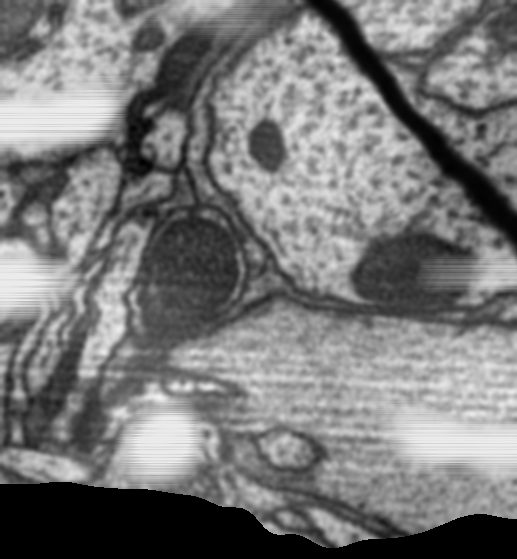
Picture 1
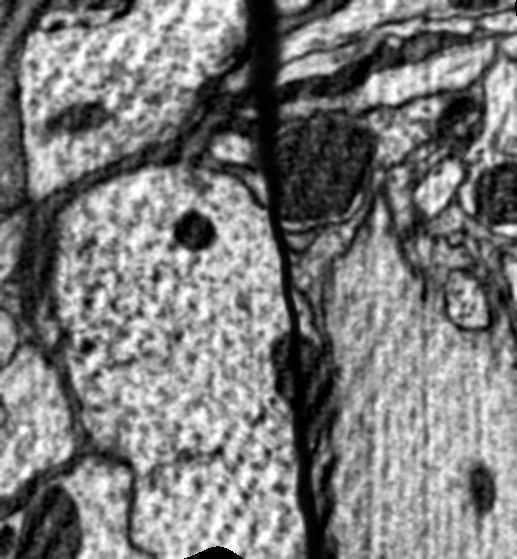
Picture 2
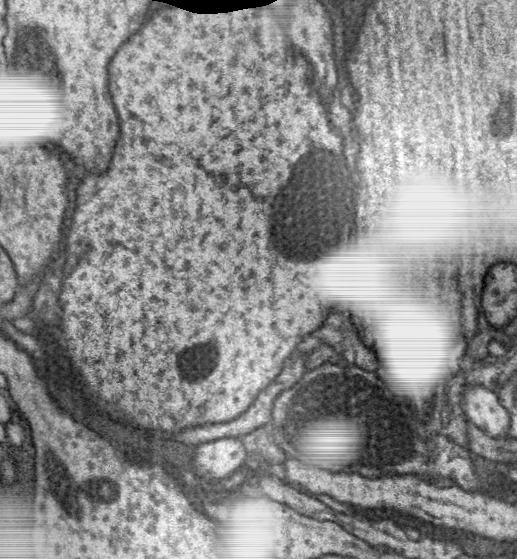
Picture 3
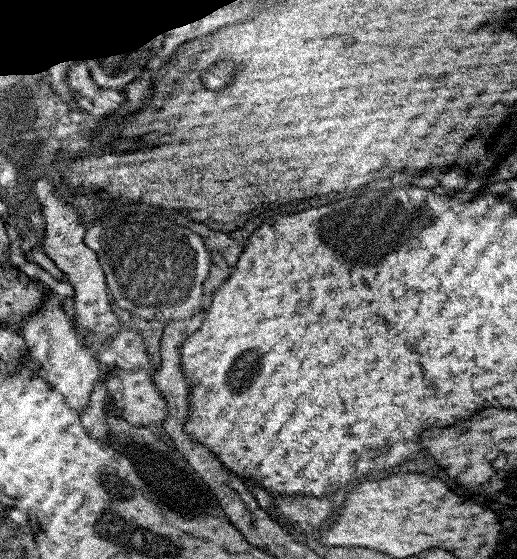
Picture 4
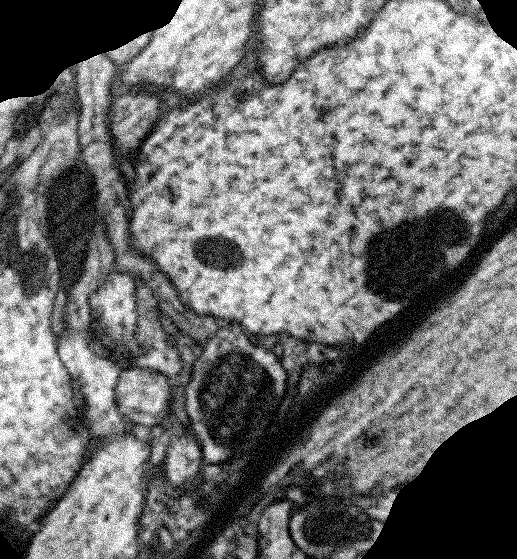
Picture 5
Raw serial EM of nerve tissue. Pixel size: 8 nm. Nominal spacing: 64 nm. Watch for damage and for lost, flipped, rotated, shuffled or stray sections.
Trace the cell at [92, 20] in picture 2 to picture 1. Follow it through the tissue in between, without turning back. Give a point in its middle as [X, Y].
[43, 27]

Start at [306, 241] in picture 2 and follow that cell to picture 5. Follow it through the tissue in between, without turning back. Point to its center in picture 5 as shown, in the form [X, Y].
[274, 343]

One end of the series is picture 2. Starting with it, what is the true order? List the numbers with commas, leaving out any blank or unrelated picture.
2, 3, 1, 4, 5

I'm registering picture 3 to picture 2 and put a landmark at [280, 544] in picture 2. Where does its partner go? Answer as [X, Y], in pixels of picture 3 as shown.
[257, 53]

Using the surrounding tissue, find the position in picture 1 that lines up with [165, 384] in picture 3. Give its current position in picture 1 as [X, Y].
[248, 103]

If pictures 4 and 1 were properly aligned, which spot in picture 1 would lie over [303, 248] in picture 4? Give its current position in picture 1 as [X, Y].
[342, 269]

